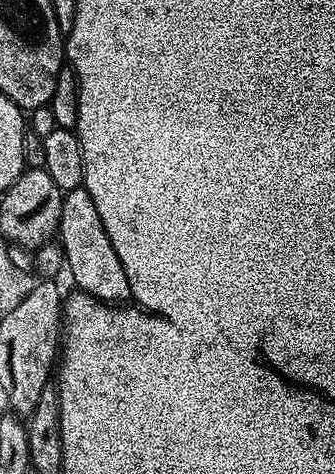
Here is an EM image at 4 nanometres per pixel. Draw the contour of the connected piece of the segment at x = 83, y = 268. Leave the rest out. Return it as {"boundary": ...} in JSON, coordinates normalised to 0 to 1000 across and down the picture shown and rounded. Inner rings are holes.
{"boundary":[[[251,390],[191,403],[185,454],[176,456],[167,492],[194,536],[200,578],[218,584],[218,595],[230,601],[221,605],[239,618],[328,641],[373,641],[391,633],[391,599],[379,599],[379,574],[367,574],[367,557],[355,557],[355,538],[331,517],[319,487],[307,481],[307,462]]]}

